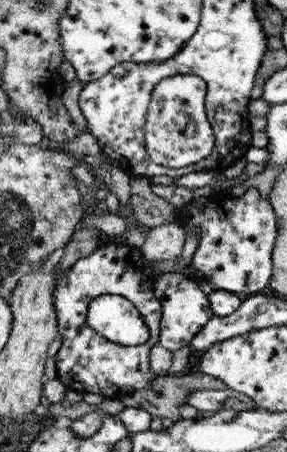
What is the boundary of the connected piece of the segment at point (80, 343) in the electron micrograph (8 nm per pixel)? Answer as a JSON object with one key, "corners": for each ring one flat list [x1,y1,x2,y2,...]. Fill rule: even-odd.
{"corners":[[112,236,104,242,98,250,94,250,90,256,80,258,74,262,59,277,58,284,54,288,54,311,58,321,58,333,62,336,62,344,55,354,57,379,64,383,68,391,76,391,80,394,92,392,101,394,103,398,121,398,135,390,140,390,152,384,156,375,150,369,150,348,159,342,160,325,162,318,162,305,159,298,154,294,156,274,152,271,150,262,144,258,138,247,118,242],[102,295,118,295,127,298,140,312,144,323,149,330,149,340,146,344,136,346,120,345,110,342,101,336,87,324,87,312,89,305,96,297]]}

